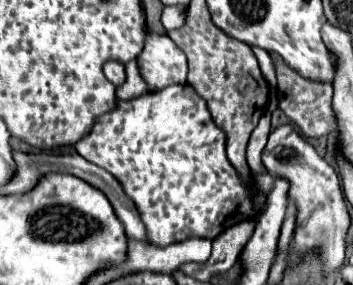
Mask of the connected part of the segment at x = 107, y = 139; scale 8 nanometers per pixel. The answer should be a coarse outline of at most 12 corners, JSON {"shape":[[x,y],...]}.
{"shape":[[188,85],[120,101],[74,149],[118,179],[148,243],[255,218]]}

